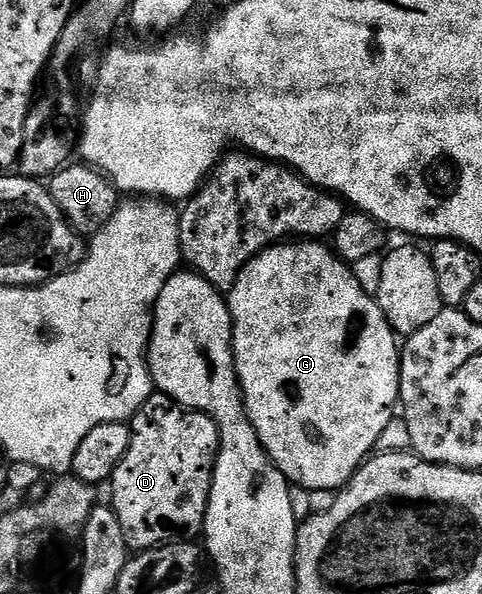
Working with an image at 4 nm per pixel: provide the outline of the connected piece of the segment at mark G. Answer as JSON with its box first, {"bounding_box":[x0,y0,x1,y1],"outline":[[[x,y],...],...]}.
{"bounding_box":[228,240,400,490],"outline":[[[287,240],[277,246],[260,251],[242,269],[236,284],[228,292],[230,315],[234,321],[234,370],[238,373],[238,386],[242,390],[242,402],[246,405],[252,428],[287,482],[304,490],[333,490],[345,486],[346,481],[358,471],[358,467],[371,457],[381,433],[396,418],[399,405],[398,385],[400,384],[400,338],[388,324],[384,312],[378,306],[375,295],[364,292],[356,280],[351,263],[342,261],[329,245],[318,240]]]}

